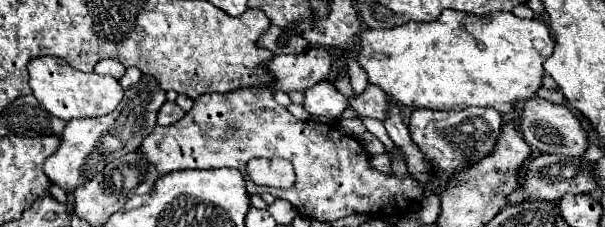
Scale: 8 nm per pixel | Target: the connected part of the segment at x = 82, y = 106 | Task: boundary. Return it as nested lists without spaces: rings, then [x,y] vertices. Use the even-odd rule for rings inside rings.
[[[39,56],[27,64],[29,70],[29,86],[33,96],[57,118],[69,122],[75,118],[95,118],[111,114],[123,98],[123,88],[117,80],[109,80],[109,76],[97,76],[95,72],[81,72],[71,68],[65,60],[57,56]]]

